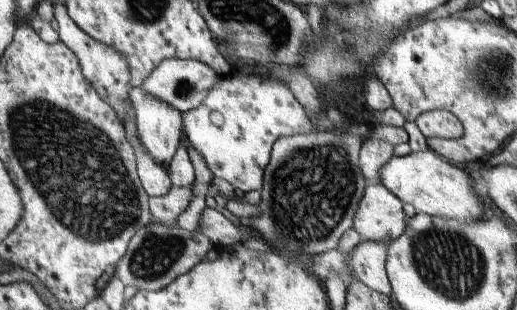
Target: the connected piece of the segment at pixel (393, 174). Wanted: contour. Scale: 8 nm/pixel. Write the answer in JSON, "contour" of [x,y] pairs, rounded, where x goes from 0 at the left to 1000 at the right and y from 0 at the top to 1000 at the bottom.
{"contour":[[[836,477],[822,490],[797,490],[781,503],[760,503],[735,545],[735,587],[749,600],[774,645],[797,658],[805,687],[872,703],[915,719],[934,700],[936,665],[928,626],[917,606],[913,568],[863,523]]]}

